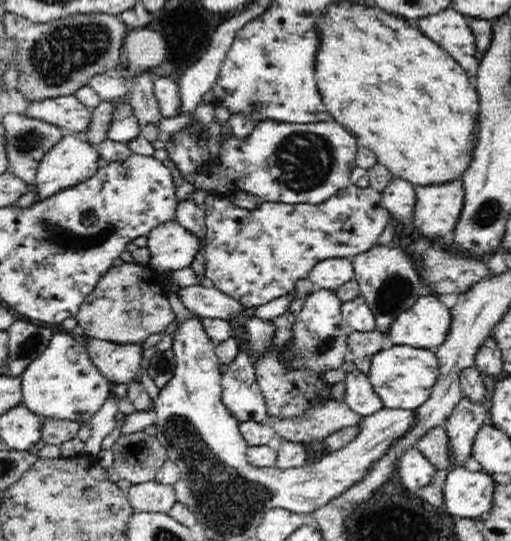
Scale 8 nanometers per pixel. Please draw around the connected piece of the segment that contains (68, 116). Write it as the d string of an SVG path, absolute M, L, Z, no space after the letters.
M76 95L28 101L30 104L25 116L66 128L72 134L80 135L89 128L91 108L82 104Z

